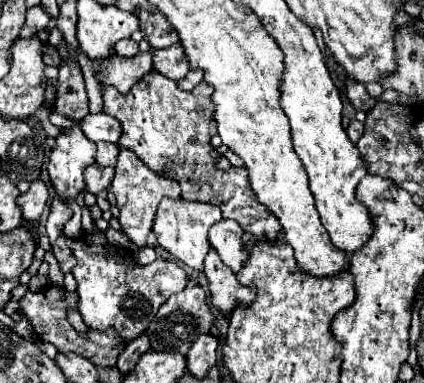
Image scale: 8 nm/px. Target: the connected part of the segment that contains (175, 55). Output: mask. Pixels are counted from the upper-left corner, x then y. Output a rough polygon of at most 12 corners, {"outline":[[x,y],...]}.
{"outline":[[183,47],[153,51],[153,67],[173,81],[189,71]]}

